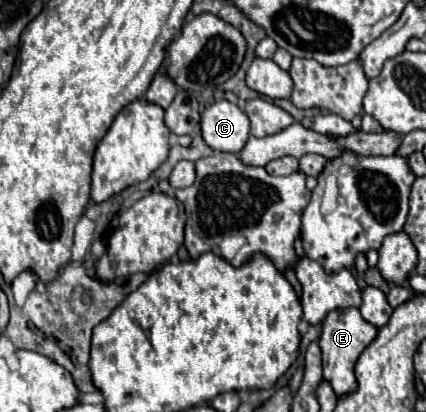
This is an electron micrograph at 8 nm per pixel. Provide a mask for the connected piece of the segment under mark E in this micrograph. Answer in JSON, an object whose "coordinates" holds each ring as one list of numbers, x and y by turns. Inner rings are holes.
{"coordinates":[[342,308,342,310,332,310,324,324,322,324,322,336,320,336,320,348,322,348,322,368,324,368,324,378,332,384,334,392,346,394,356,390,356,378,354,378,354,364,362,350,376,338,378,328,370,322,366,322,360,314,358,308]]}

